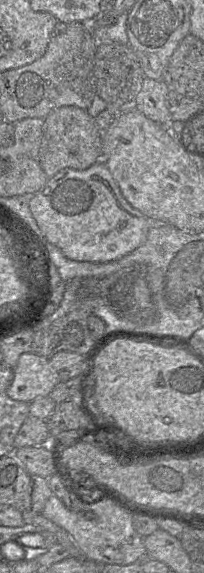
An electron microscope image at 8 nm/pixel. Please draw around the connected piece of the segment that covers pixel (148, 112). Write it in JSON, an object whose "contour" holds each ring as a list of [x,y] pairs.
{"contour":[[[144,78],[140,91],[135,97],[135,108],[147,118],[167,126],[172,117],[167,103],[169,88],[163,80]]]}

